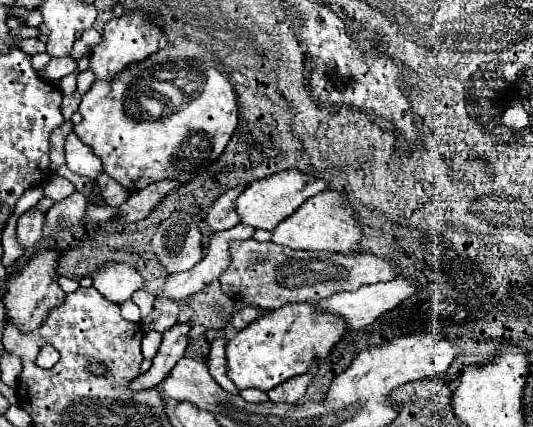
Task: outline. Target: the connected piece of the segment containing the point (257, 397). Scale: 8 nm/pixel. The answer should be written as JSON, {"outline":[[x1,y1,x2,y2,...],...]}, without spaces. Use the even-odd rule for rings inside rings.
{"outline":[[244,389,244,391,240,391,240,395,246,399,246,401,250,401,250,403,264,403,264,401,268,401,268,395,264,393,264,391,260,391,260,389]]}

